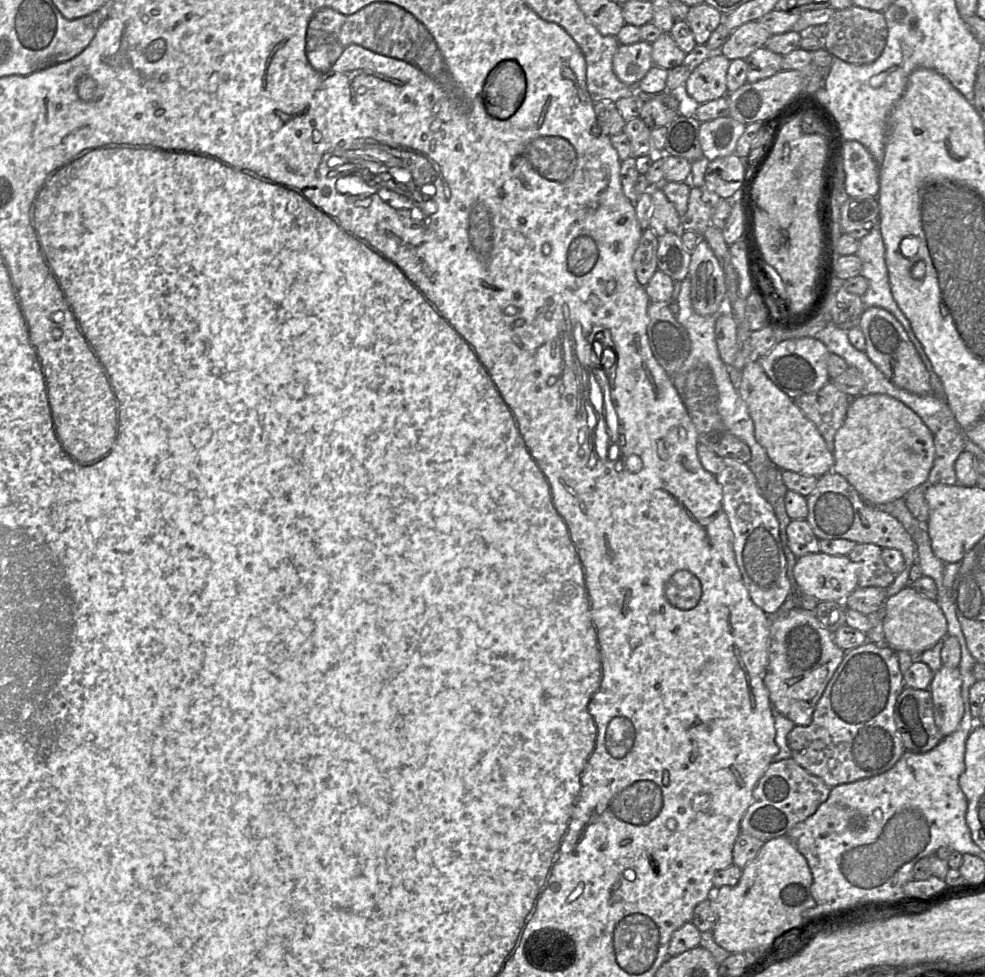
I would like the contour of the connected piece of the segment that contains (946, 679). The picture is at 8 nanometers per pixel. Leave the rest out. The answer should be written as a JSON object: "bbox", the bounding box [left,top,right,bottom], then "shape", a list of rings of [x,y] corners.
{"bbox":[929,665,964,737],"shape":[[[943,665],[935,672],[929,691],[932,695],[935,723],[944,737],[959,726],[964,714],[962,679],[959,668]]]}

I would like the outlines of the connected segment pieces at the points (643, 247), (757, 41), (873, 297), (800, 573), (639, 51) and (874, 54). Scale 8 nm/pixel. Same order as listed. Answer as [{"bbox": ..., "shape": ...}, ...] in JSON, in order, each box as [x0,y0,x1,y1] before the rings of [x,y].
[{"bbox":[633,227,659,286],"shape":[[[649,227],[644,229],[638,247],[633,256],[633,266],[638,282],[646,286],[657,267],[657,251],[659,237]]]},{"bbox":[720,21,771,60],"shape":[[[758,21],[747,22],[731,32],[720,53],[729,60],[746,59],[755,50],[765,47],[771,34]]]},{"bbox":[856,225,946,400],"shape":[[[876,225],[865,237],[861,238],[859,240],[859,248],[856,252],[856,255],[859,257],[862,263],[861,268],[861,276],[865,277],[869,282],[869,288],[866,291],[866,293],[861,297],[863,300],[864,305],[866,308],[869,307],[880,307],[888,312],[890,312],[903,326],[905,329],[907,335],[909,336],[911,342],[914,344],[921,360],[923,361],[929,376],[930,376],[930,383],[932,387],[932,393],[938,398],[938,399],[945,399],[946,400],[946,394],[943,388],[943,385],[941,383],[940,378],[938,375],[934,372],[932,364],[926,355],[922,344],[917,339],[915,333],[912,330],[912,327],[910,325],[909,320],[906,318],[904,313],[899,308],[898,304],[896,303],[895,299],[893,298],[890,283],[889,283],[889,275],[888,270],[885,262],[885,246],[881,235],[881,228],[880,225]]]},{"bbox":[792,552,858,603],"shape":[[[823,552],[801,556],[792,576],[802,593],[820,602],[843,603],[858,588],[858,565],[848,556]]]},{"bbox":[613,40,653,86],"shape":[[[643,40],[629,45],[620,44],[613,57],[616,76],[629,86],[637,86],[653,65],[652,44]]]},{"bbox":[824,5,888,64],"shape":[[[856,5],[843,10],[835,10],[827,22],[828,33],[824,38],[824,48],[834,57],[851,64],[870,64],[883,52],[888,27],[882,12],[861,8]]]}]

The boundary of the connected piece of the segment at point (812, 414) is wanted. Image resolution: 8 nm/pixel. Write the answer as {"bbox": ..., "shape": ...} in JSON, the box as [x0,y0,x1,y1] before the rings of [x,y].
{"bbox":[793,381,851,452],"shape":[[[831,381],[822,388],[793,399],[804,416],[812,421],[824,438],[827,448],[834,452],[834,437],[843,425],[851,398]]]}

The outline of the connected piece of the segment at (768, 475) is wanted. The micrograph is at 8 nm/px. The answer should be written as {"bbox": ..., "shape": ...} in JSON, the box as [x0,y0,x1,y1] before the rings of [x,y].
{"bbox":[746,460,792,531],"shape":[[[771,460],[764,463],[749,461],[746,464],[755,475],[760,493],[773,508],[779,521],[779,530],[785,531],[785,527],[792,519],[788,516],[785,509],[784,498],[788,488],[782,480],[782,470]]]}

